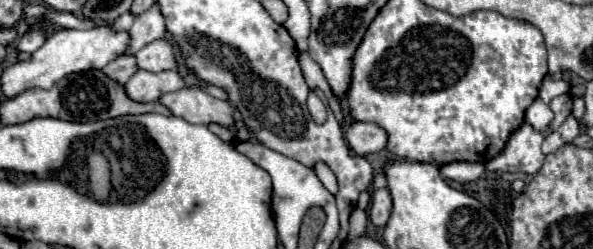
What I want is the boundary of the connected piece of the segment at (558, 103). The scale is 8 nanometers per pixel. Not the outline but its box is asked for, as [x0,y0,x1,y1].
[548,95,572,131]

